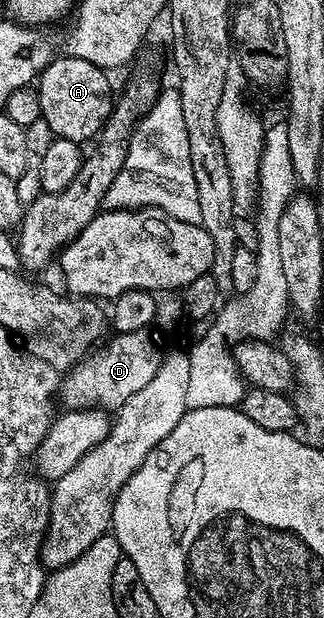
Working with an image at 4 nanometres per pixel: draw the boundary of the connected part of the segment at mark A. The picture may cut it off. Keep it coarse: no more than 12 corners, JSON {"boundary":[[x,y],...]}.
{"boundary":[[58,55],[35,87],[58,140],[92,141],[113,110],[106,69]]}

